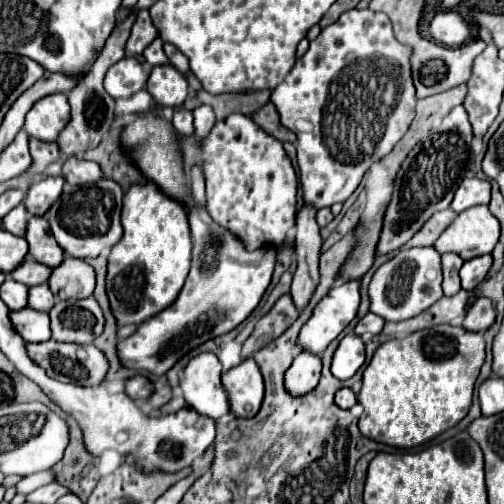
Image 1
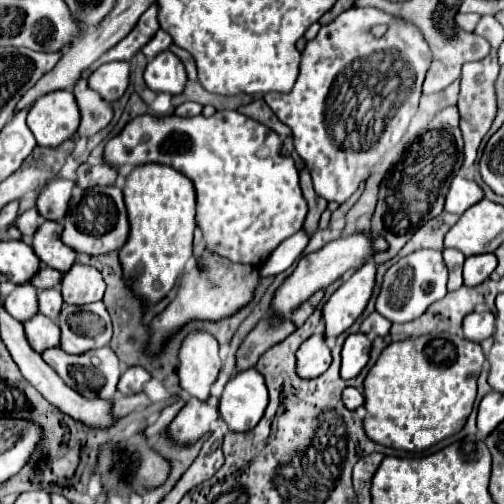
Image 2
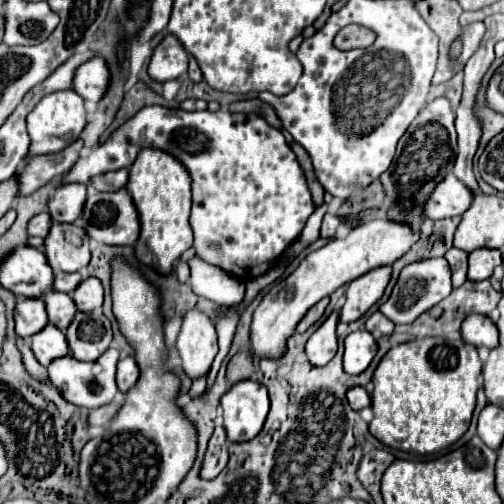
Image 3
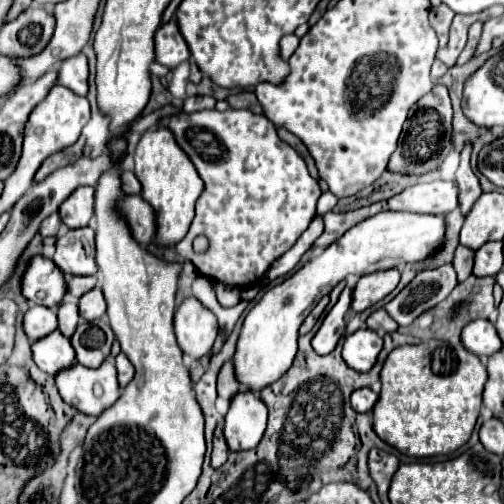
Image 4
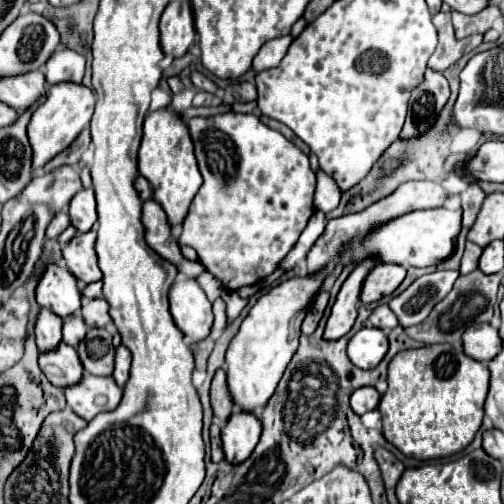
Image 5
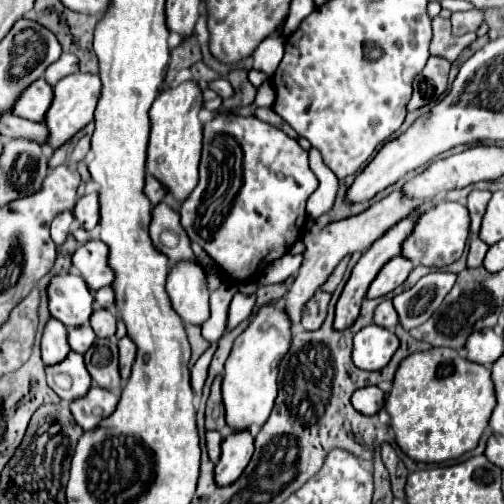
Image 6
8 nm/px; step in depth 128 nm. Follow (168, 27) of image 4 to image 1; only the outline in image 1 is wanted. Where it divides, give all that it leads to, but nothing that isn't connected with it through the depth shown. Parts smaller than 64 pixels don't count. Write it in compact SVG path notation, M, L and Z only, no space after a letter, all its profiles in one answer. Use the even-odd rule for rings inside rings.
M156 66L148 78L148 92L160 106L180 108L188 96L188 82L174 66Z

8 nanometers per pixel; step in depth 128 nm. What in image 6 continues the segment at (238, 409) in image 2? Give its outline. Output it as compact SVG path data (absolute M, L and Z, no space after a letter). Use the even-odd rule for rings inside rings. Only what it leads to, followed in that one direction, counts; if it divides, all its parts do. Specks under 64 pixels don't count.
M234 430L222 440L222 456L216 464L216 482L232 484L248 466L254 452L254 436L250 430Z

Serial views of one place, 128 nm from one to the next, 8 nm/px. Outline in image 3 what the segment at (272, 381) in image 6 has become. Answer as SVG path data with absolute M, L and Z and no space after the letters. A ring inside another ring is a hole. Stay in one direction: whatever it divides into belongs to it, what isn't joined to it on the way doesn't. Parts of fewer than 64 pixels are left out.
M378 218L368 224L360 224L358 228L350 230L348 236L334 238L320 250L310 252L290 276L286 276L280 284L272 286L272 290L262 298L260 306L256 308L250 334L252 356L260 360L264 356L276 356L284 352L288 336L296 330L296 324L318 300L330 296L338 286L356 280L364 272L384 264L392 264L394 260L402 258L410 250L410 246L418 240L418 234L420 234L418 228Z

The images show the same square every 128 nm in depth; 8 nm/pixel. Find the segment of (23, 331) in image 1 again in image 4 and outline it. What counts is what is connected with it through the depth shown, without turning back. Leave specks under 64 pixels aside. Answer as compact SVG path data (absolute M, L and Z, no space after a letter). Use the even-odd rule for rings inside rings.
M60 330L44 336L44 340L32 342L32 354L36 366L52 376L56 376L60 368L68 368L68 364L76 360L76 352L70 340Z

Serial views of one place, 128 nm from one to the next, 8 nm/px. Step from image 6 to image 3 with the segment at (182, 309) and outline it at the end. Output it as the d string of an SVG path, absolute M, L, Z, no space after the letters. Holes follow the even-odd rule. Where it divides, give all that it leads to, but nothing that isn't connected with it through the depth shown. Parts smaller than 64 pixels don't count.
M190 310L184 316L176 346L186 376L192 380L206 376L218 354L218 334L212 320L198 310Z

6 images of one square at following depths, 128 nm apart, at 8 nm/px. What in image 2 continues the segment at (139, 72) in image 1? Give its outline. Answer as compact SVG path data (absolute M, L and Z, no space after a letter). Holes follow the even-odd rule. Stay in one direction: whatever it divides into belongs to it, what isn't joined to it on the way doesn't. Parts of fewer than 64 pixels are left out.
M130 62L102 64L96 72L90 74L92 88L96 88L96 92L100 92L100 96L104 96L104 100L116 102L118 98L122 98L122 94L126 92L126 88L130 84L130 72L132 72Z

